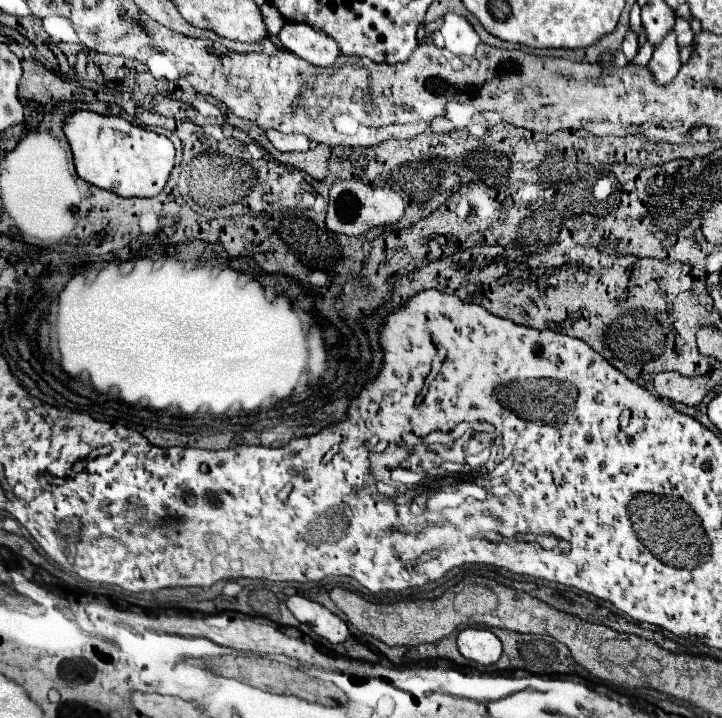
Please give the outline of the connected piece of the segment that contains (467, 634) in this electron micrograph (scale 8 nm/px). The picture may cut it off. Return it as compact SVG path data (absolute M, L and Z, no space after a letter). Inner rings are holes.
M467 628L457 636L457 646L463 658L473 660L481 666L495 664L503 654L501 640L491 630Z

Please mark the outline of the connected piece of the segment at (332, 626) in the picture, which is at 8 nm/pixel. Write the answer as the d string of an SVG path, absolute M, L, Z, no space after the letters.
M295 594L287 600L287 608L293 612L293 616L299 622L309 624L317 636L321 636L333 644L345 642L349 636L347 624L339 616L335 616L333 612L329 612L325 606L321 606L317 602L311 602L311 600Z

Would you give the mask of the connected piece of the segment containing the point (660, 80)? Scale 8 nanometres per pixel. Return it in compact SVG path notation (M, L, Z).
M673 32L669 36L665 36L665 40L653 52L653 58L649 60L647 68L649 68L655 84L669 84L677 76L681 62L679 62L679 48L677 48Z

